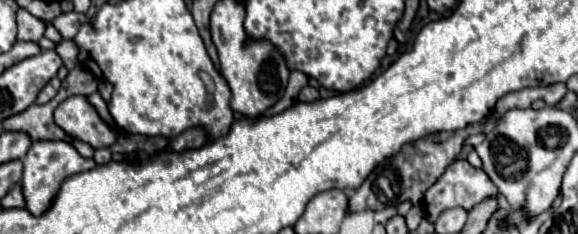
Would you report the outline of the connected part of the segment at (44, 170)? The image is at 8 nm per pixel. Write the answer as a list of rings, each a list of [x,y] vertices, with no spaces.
[[[62,139],[58,141],[38,141],[34,143],[34,147],[28,149],[26,157],[22,159],[24,163],[24,175],[22,175],[22,191],[26,197],[26,209],[32,215],[42,215],[48,207],[52,197],[56,195],[60,183],[76,173],[82,171],[90,171],[96,167],[94,159],[86,159],[82,157],[70,143],[62,143]]]

